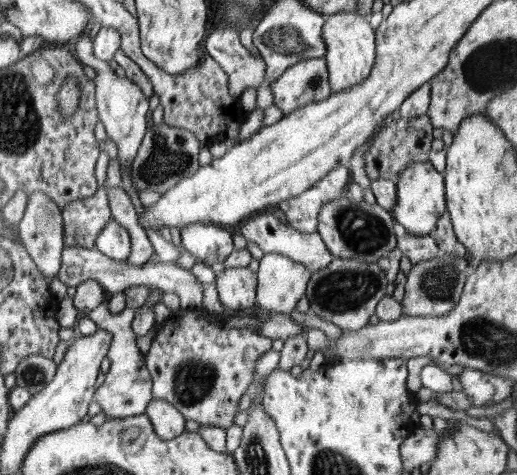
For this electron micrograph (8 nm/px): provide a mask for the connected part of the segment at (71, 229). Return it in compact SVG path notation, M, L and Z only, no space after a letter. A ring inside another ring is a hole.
M118 158L109 160L106 173L101 189L92 196L77 198L63 206L65 247L94 248L97 236L112 218L109 190L122 186L122 170Z

